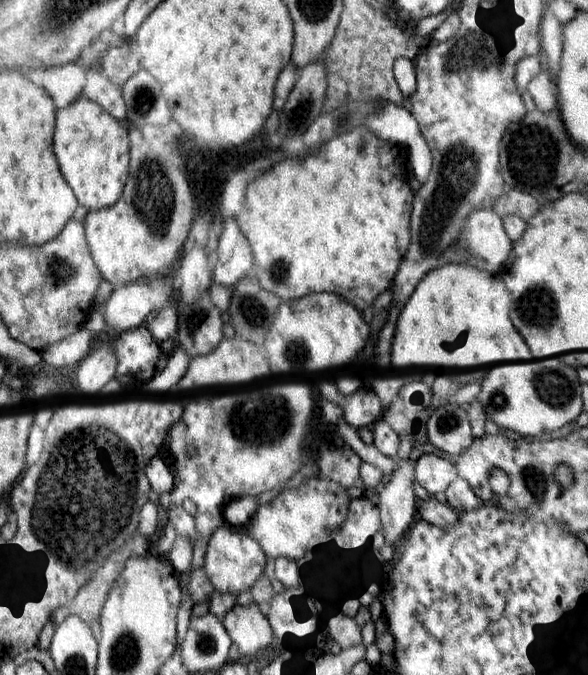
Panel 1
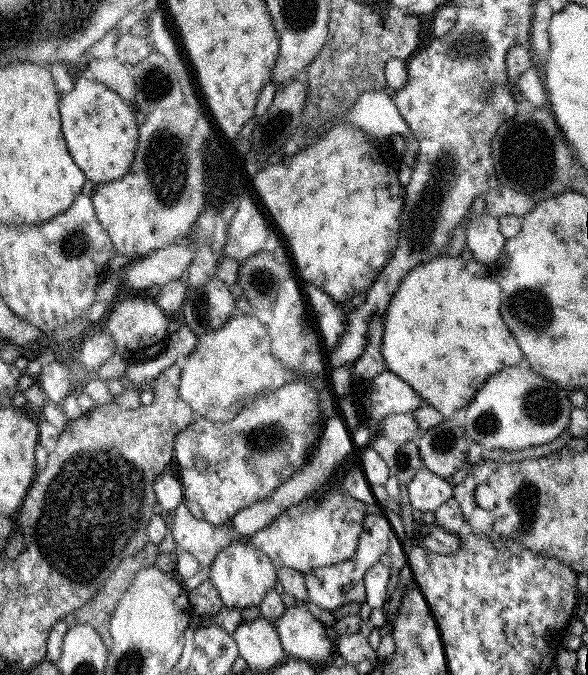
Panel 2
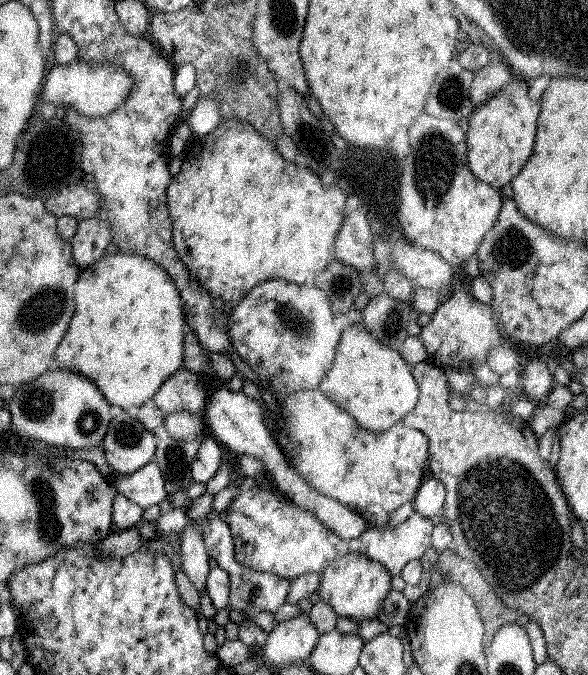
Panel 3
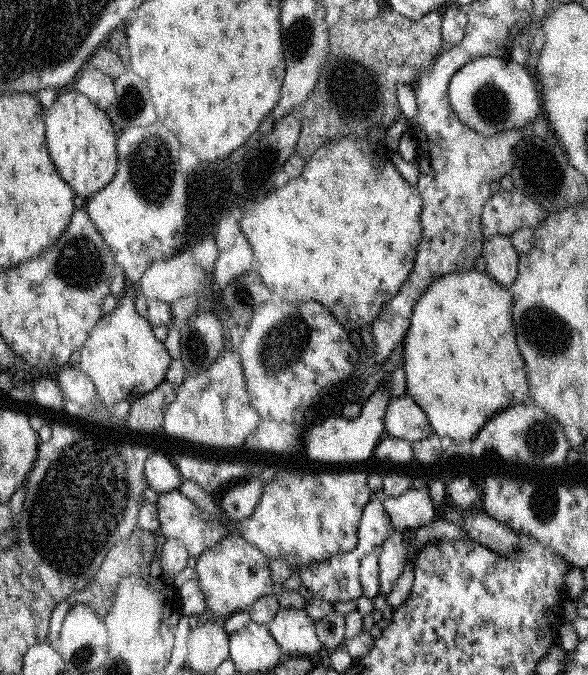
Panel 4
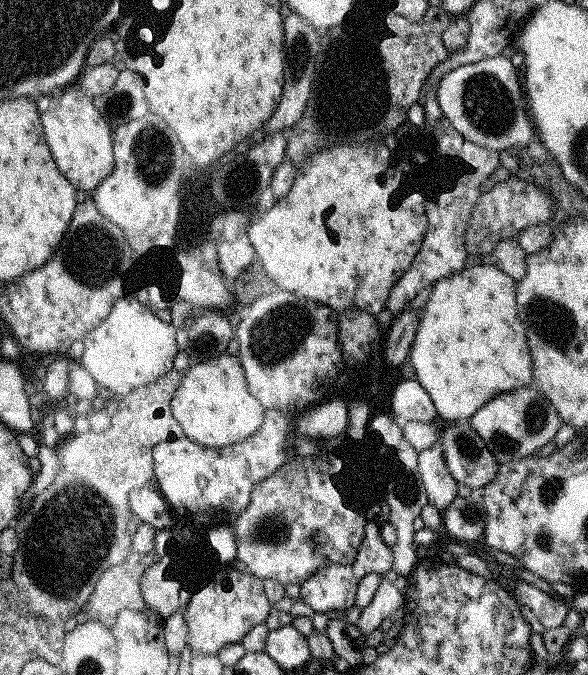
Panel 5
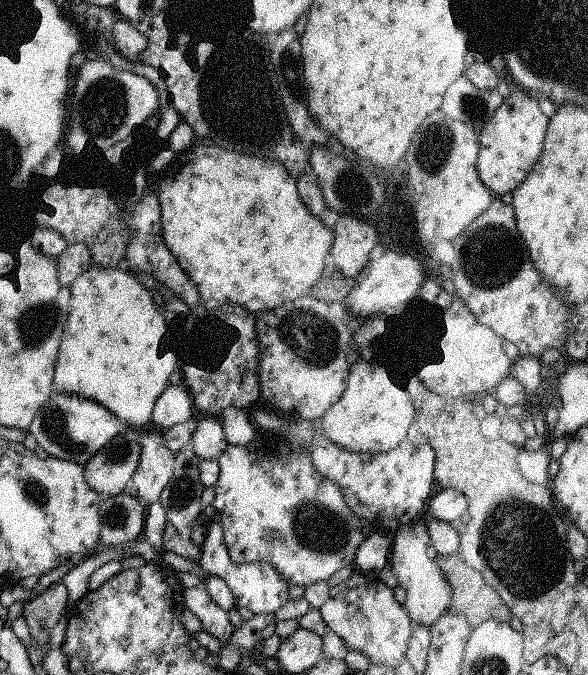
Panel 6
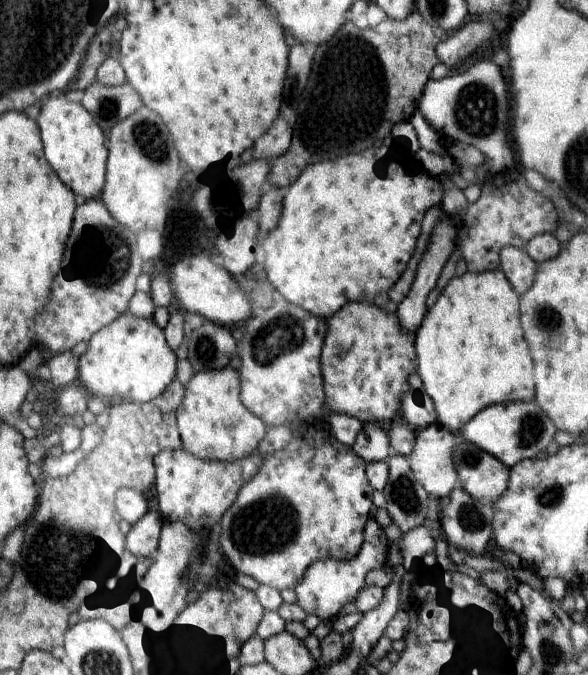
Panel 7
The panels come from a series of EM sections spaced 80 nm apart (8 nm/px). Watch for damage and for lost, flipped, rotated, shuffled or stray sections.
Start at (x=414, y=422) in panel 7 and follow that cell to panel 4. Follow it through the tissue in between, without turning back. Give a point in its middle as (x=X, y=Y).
(x=404, y=420)

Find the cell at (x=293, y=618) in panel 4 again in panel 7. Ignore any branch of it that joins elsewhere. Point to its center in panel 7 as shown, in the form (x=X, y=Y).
(x=291, y=657)

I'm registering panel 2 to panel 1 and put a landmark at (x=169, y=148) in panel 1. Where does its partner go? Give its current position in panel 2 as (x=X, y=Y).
(x=184, y=130)

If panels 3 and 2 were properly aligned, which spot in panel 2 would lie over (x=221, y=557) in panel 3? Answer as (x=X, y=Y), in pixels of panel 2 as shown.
(x=373, y=554)

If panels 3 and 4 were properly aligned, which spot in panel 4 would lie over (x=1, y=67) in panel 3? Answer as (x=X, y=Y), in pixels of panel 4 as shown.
(x=586, y=70)

